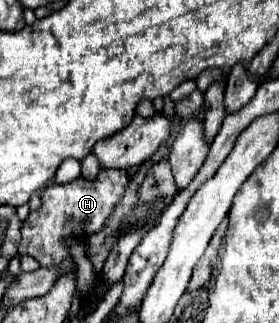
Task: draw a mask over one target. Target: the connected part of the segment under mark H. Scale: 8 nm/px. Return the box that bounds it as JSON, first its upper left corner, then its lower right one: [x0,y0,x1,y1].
[18,169,128,267]

